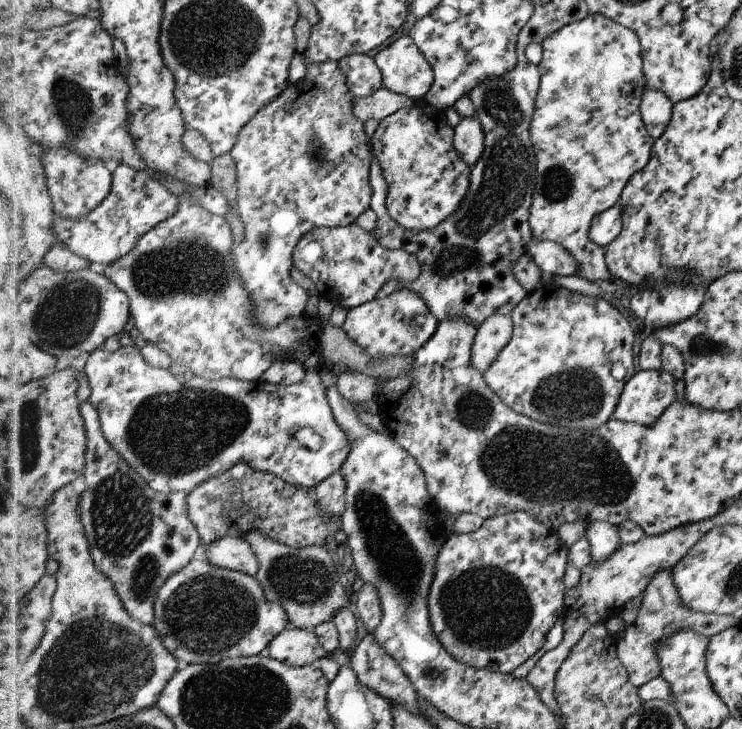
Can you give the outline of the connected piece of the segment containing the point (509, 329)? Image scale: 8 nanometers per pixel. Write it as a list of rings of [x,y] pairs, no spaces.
[[[494,314],[482,325],[477,327],[476,341],[473,344],[470,358],[472,366],[484,375],[486,370],[493,364],[494,358],[513,337],[513,319],[511,315]]]

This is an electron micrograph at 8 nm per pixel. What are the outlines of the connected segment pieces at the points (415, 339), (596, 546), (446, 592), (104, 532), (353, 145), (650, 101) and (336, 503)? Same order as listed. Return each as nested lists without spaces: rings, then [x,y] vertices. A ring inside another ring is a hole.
[[[401,287],[384,298],[377,296],[370,302],[349,309],[342,328],[372,357],[390,358],[416,354],[434,336],[440,323],[423,298],[414,291]]]
[[[604,521],[589,522],[589,524],[585,537],[593,548],[590,550],[590,556],[593,559],[591,564],[606,562],[623,544],[622,539],[618,536],[618,528]]]
[[[528,512],[488,518],[474,532],[449,535],[438,552],[437,572],[430,586],[428,603],[434,634],[455,659],[467,666],[511,674],[542,648],[549,630],[562,618],[568,560],[568,548],[557,531]]]
[[[82,401],[82,414],[86,420],[89,444],[85,474],[86,490],[81,500],[82,520],[85,523],[94,560],[98,568],[114,580],[126,608],[134,618],[144,624],[155,624],[157,602],[160,590],[182,572],[188,564],[202,555],[202,534],[191,518],[190,495],[186,491],[163,493],[154,490],[154,486],[136,470],[105,435],[101,414],[97,406],[90,401]]]
[[[306,61],[306,74],[300,82],[288,86],[274,102],[270,102],[268,106],[264,106],[262,110],[258,110],[258,114],[254,117],[254,120],[242,130],[240,138],[238,138],[238,144],[236,148],[231,152],[238,163],[239,170],[239,212],[241,218],[245,223],[246,238],[244,242],[237,244],[234,248],[234,258],[236,258],[236,264],[238,264],[238,270],[240,274],[244,276],[246,280],[246,288],[249,289],[254,302],[256,302],[256,309],[254,314],[254,322],[264,326],[264,328],[276,328],[278,324],[282,324],[286,318],[298,318],[304,314],[304,308],[308,304],[308,292],[294,282],[290,276],[290,272],[293,266],[293,253],[296,252],[298,242],[312,229],[317,227],[342,227],[348,226],[355,222],[356,218],[366,212],[369,206],[372,204],[372,184],[369,180],[370,164],[372,164],[372,152],[368,148],[368,142],[366,142],[366,132],[364,132],[364,124],[354,118],[352,110],[352,102],[355,96],[349,91],[346,84],[346,78],[344,73],[338,70],[338,65],[335,62],[316,62]]]
[[[645,89],[641,100],[641,117],[645,121],[646,130],[654,140],[662,137],[668,128],[673,105],[673,102],[660,90]]]
[[[340,471],[325,478],[311,490],[322,512],[341,518],[345,509],[345,477]]]

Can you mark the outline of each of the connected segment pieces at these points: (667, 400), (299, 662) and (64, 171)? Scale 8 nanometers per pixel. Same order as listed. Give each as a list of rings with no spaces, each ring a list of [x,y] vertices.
[[[639,370],[621,394],[612,419],[654,425],[677,398],[677,380],[662,370]]]
[[[298,627],[285,629],[270,642],[268,654],[268,657],[293,667],[312,665],[327,656],[317,635]]]
[[[42,148],[40,154],[47,170],[49,187],[58,216],[82,220],[84,216],[92,214],[110,196],[114,173],[106,166],[104,160],[98,158],[88,160],[70,148],[54,148],[54,150]]]

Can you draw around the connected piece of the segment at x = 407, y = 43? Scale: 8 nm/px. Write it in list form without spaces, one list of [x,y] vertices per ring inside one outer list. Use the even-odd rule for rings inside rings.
[[[408,35],[378,51],[374,60],[385,89],[420,102],[433,86],[433,67]]]

